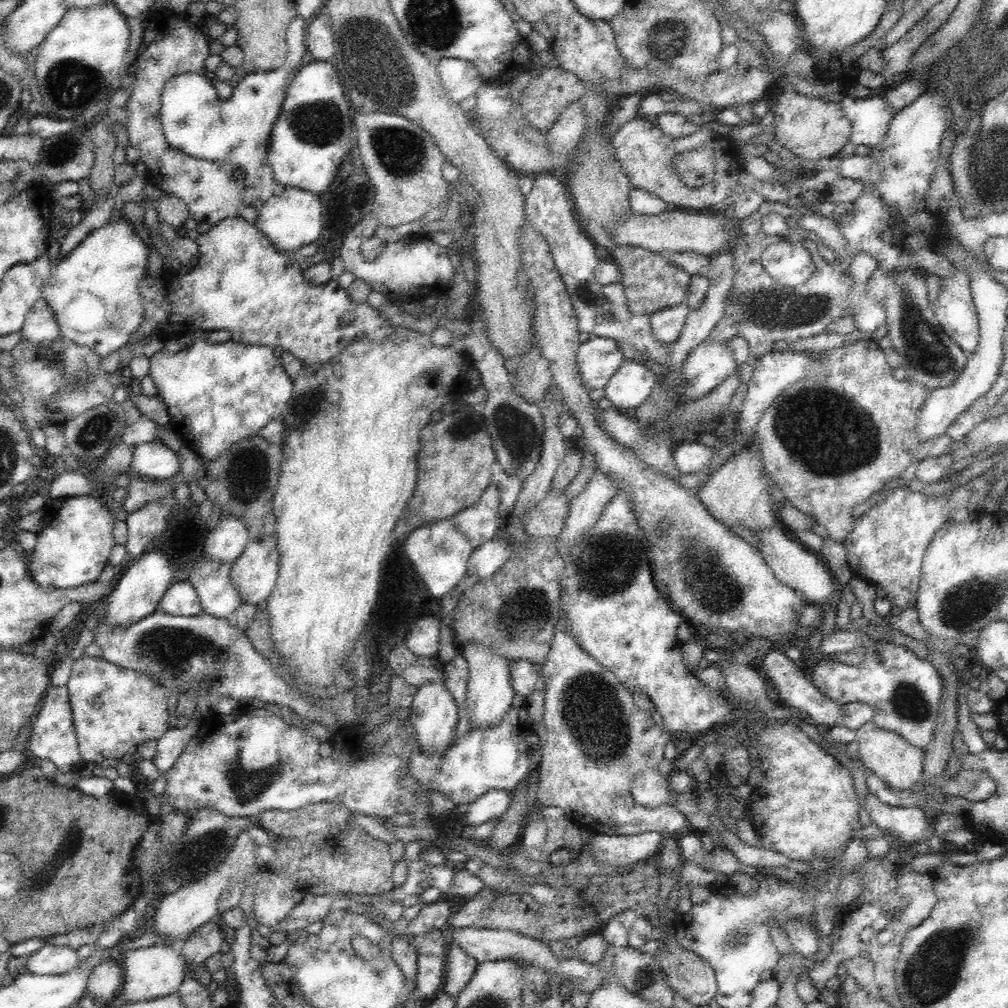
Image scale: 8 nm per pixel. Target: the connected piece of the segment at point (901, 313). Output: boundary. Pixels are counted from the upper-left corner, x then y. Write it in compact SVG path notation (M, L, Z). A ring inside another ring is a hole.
M910 267L899 271L876 270L869 280L868 288L872 298L883 300L887 338L900 355L900 367L906 371L906 379L919 382L932 391L954 384L966 364L967 355L941 329L928 301L926 275L925 271Z

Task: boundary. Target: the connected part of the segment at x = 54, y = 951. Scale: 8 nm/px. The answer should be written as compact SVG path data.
M44 944L28 956L25 966L30 973L37 975L63 975L78 967L79 961L72 948Z

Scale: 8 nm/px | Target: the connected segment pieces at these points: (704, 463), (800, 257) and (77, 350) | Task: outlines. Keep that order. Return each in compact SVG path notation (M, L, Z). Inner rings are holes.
M689 440L681 442L676 452L672 453L671 461L676 464L676 469L680 474L691 474L703 470L711 464L715 449L708 448L698 441Z
M784 238L769 240L761 254L763 269L776 282L788 288L796 288L806 282L814 263L801 242L788 242Z
M64 338L55 340L51 344L40 345L26 342L24 339L20 339L19 342L20 344L16 344L16 348L12 348L10 352L14 356L14 378L18 382L16 389L22 393L24 404L15 411L27 430L39 428L43 420L46 420L49 425L64 424L76 418L78 414L83 414L86 410L107 404L112 400L117 387L112 386L108 381L111 372L102 365L101 356L91 348L80 346Z

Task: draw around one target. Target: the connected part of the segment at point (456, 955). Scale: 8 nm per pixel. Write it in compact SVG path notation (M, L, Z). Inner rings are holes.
M454 940L447 946L446 958L448 958L448 967L444 975L442 990L452 998L456 998L472 978L478 961L466 954Z

